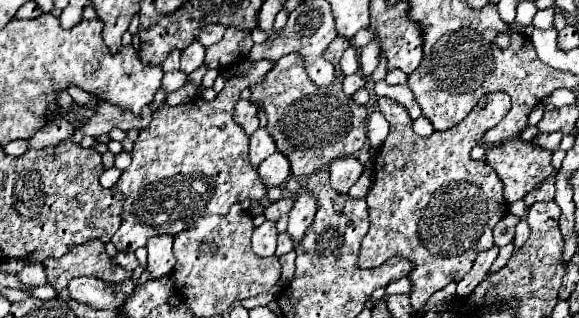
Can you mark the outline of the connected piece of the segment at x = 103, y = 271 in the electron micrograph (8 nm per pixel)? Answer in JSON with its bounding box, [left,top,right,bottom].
[44,240,132,302]

